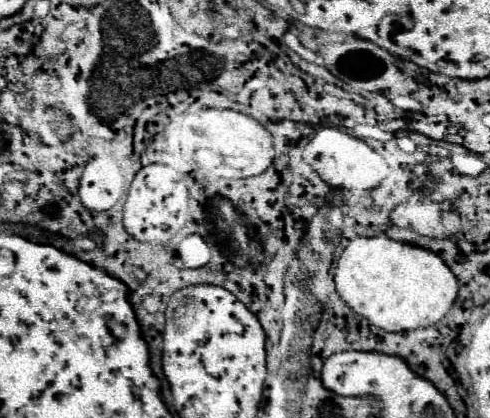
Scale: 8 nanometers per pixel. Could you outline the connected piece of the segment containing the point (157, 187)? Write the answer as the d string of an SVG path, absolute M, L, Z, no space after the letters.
M149 164L143 166L129 188L129 196L125 200L123 212L123 226L135 240L151 240L157 244L167 244L179 228L183 228L189 216L189 196L187 184L183 176L173 172L169 166L163 164Z

